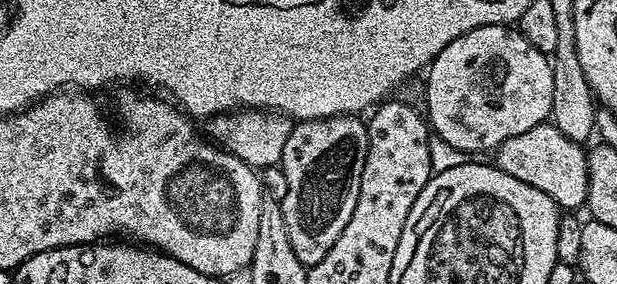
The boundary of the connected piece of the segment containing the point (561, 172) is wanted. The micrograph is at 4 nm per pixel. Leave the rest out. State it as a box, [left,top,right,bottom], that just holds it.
[494,123,588,211]

